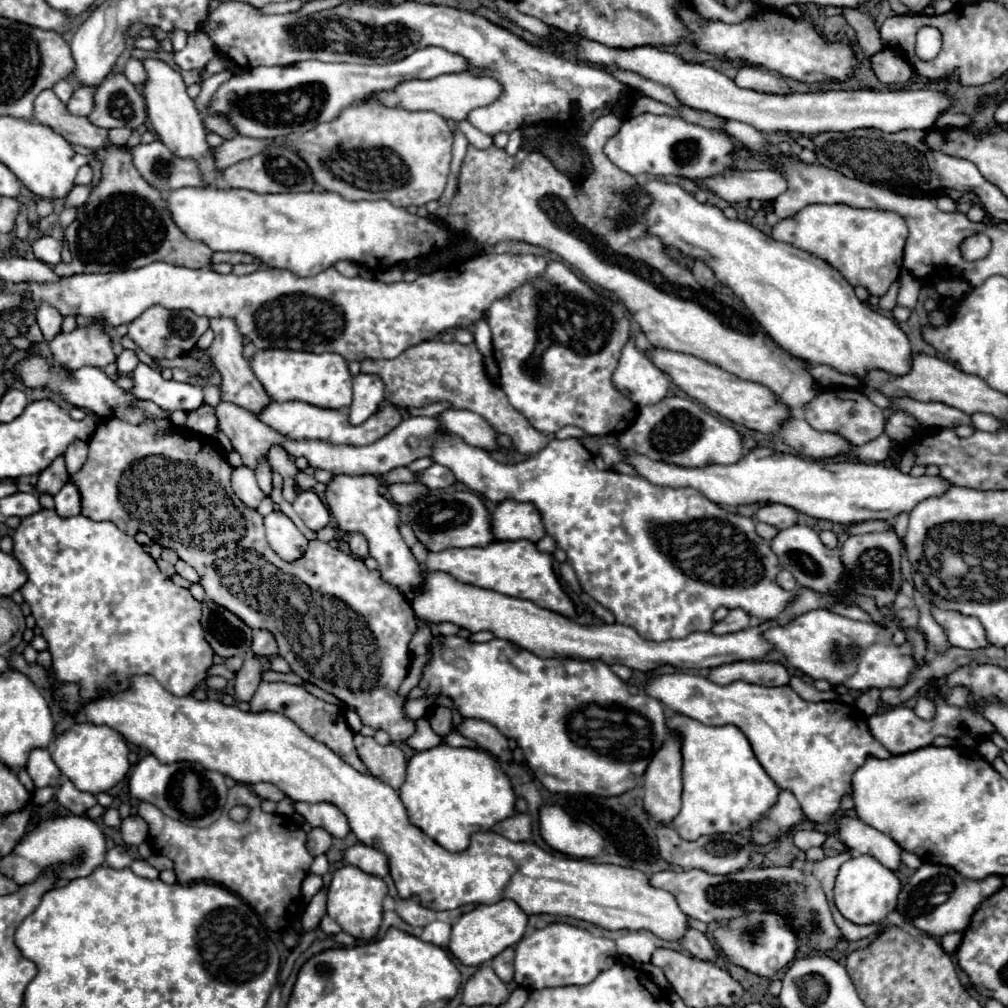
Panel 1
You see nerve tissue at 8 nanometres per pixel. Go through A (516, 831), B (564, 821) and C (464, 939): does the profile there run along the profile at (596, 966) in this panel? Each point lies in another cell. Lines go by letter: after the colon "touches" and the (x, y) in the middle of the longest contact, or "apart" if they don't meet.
A: apart
B: apart
C: touches (521, 938)

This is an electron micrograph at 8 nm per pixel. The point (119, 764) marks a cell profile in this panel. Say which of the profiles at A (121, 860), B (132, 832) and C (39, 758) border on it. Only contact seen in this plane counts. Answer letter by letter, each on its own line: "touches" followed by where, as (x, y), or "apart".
A: apart
B: apart
C: touches (55, 762)

